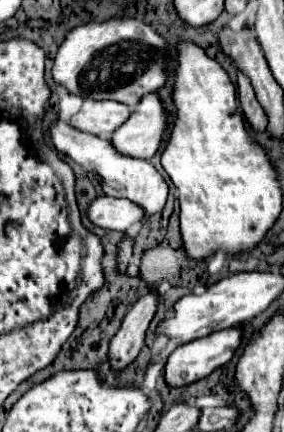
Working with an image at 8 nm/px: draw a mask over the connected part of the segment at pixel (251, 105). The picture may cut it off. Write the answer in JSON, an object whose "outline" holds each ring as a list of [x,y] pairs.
{"outline":[[[237,72],[239,80],[239,100],[241,100],[241,108],[243,108],[243,114],[247,118],[247,122],[255,128],[255,130],[265,130],[267,128],[267,114],[263,110],[263,106],[259,104],[257,96],[255,96],[255,90],[251,86],[251,80],[243,74],[243,72]]]}

